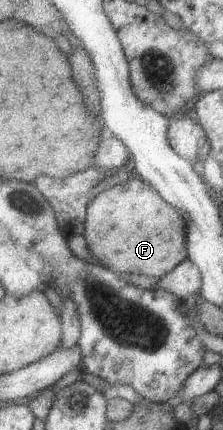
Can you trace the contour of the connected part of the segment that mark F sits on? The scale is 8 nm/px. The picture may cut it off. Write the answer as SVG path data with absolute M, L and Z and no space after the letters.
M139 175L128 177L97 196L89 209L85 237L92 254L104 266L122 275L162 279L191 259L187 218Z

